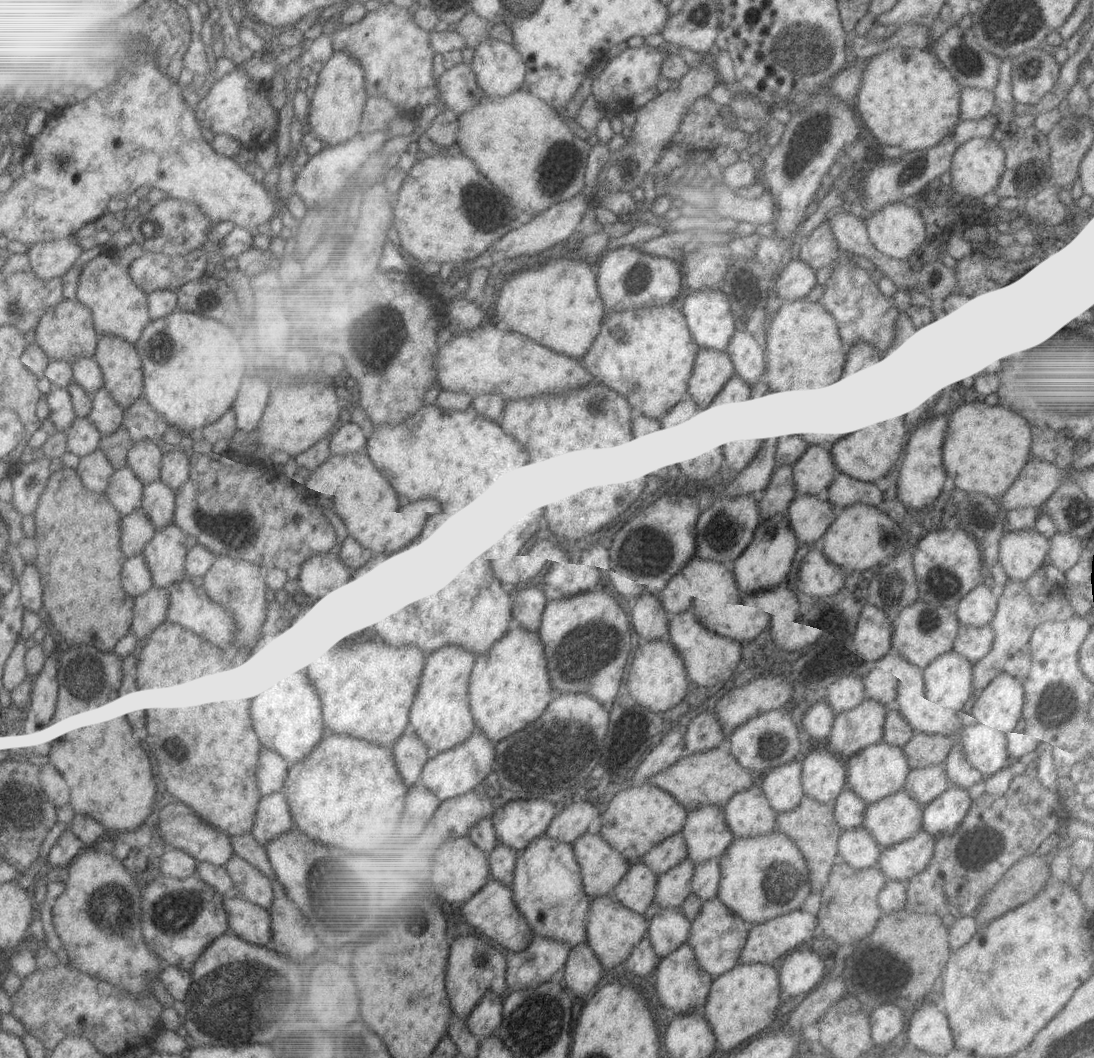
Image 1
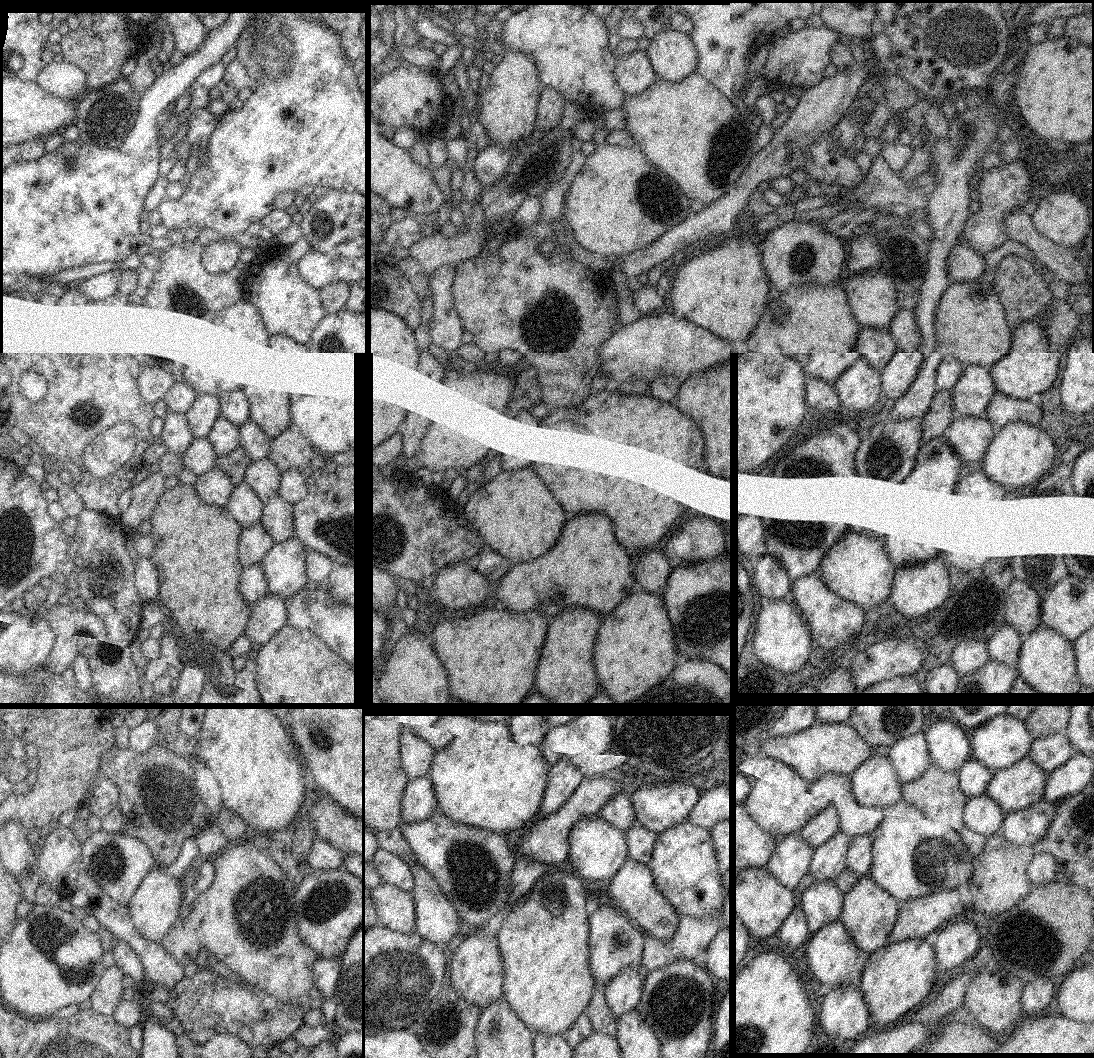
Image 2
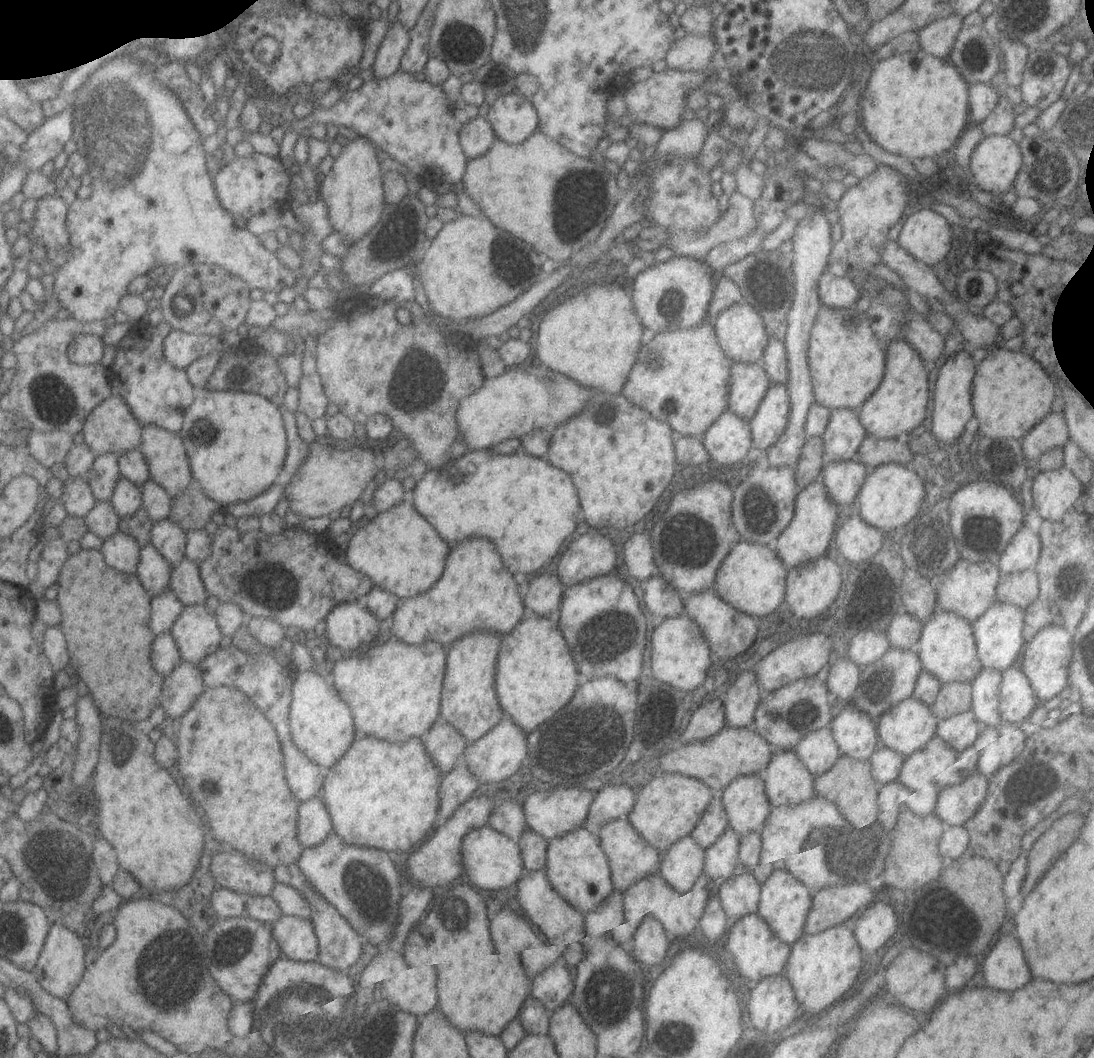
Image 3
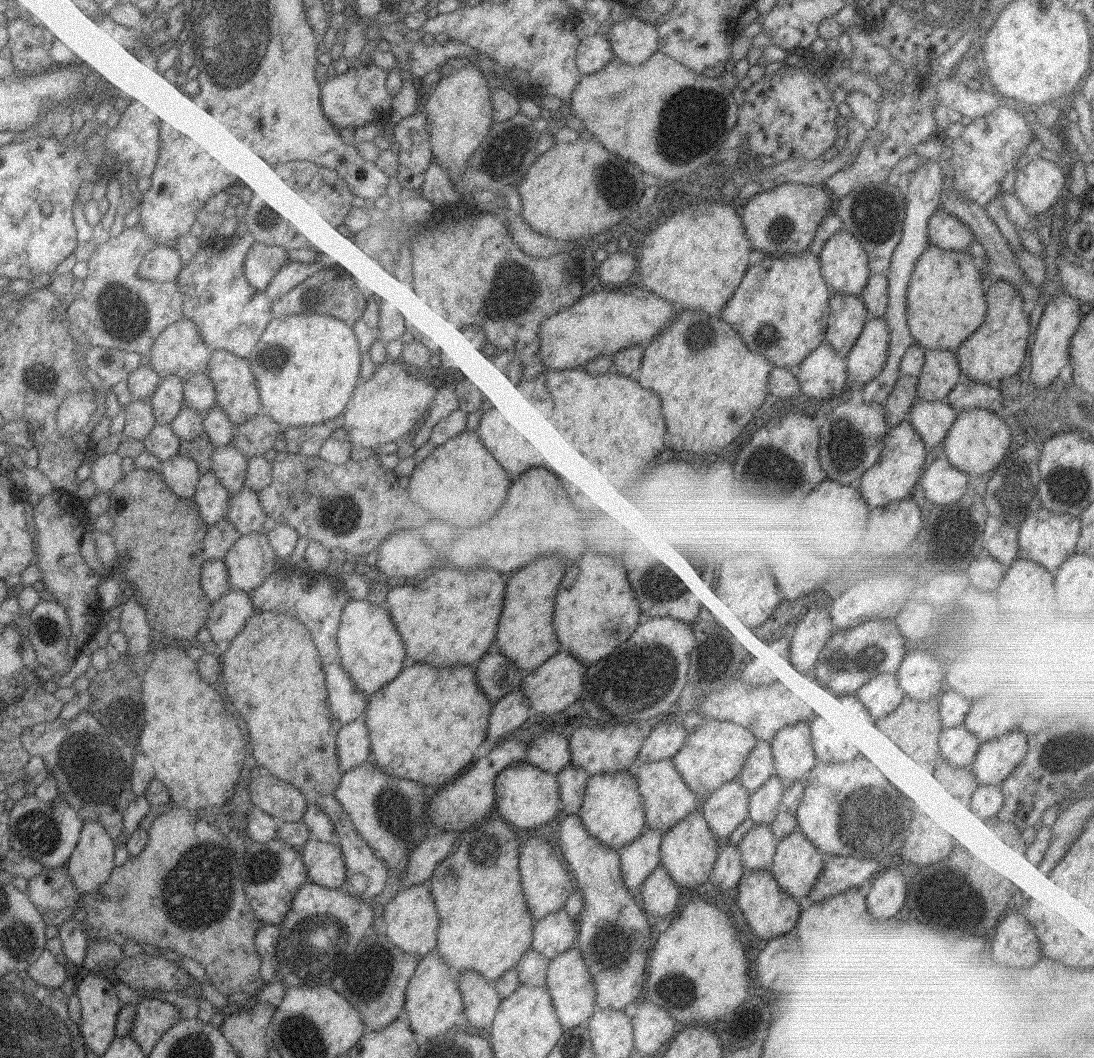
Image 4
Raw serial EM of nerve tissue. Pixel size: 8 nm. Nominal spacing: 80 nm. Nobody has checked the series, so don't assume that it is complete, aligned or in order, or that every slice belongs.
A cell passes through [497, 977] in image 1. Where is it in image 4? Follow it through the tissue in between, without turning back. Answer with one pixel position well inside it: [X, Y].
[546, 886]

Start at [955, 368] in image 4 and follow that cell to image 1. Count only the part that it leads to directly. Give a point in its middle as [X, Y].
[813, 472]

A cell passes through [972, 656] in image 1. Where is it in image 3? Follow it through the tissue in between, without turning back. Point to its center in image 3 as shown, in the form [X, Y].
[1020, 587]

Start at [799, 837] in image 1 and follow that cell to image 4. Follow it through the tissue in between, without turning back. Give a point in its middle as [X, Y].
[914, 727]

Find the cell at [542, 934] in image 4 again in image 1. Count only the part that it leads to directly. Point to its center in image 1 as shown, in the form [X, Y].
[487, 1015]

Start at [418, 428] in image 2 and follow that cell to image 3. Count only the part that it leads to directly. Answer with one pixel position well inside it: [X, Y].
[297, 450]

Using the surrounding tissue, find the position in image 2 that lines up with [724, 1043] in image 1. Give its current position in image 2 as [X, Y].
[878, 1022]

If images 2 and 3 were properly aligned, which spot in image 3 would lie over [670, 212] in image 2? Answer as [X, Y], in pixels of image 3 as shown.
[525, 270]

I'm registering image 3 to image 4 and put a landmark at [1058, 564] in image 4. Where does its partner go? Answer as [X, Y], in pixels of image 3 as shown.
[978, 610]

